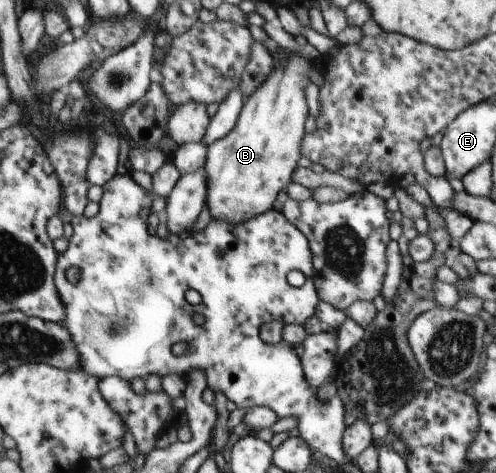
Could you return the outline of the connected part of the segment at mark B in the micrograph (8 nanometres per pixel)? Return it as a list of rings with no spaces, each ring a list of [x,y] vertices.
[[[290,51],[284,64],[276,63],[266,81],[245,100],[234,129],[207,147],[204,174],[207,179],[206,205],[212,220],[238,225],[273,209],[278,193],[289,186],[298,167],[301,141],[309,107],[305,85],[313,61]]]

